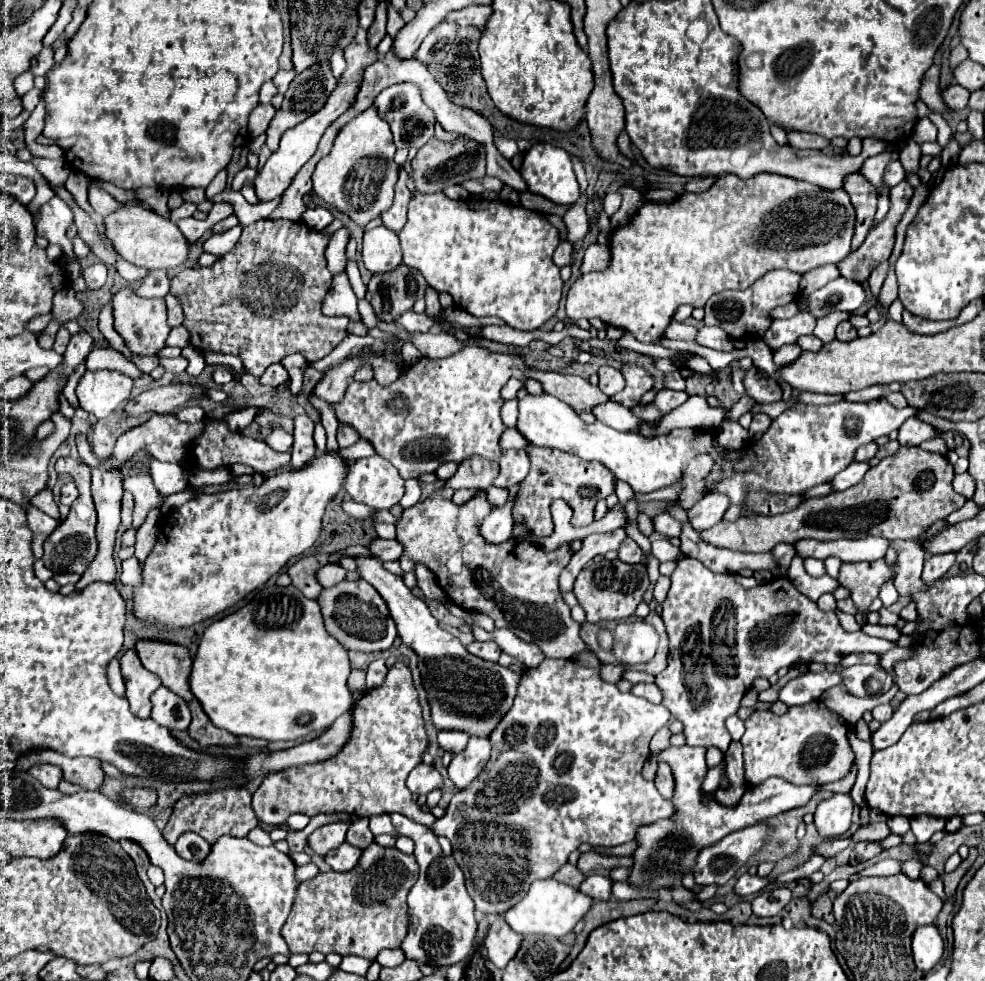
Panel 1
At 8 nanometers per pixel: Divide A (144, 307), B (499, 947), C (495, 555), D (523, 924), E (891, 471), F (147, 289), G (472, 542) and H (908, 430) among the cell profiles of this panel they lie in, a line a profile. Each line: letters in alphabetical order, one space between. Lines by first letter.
A
B
C G
D
E
F
H

